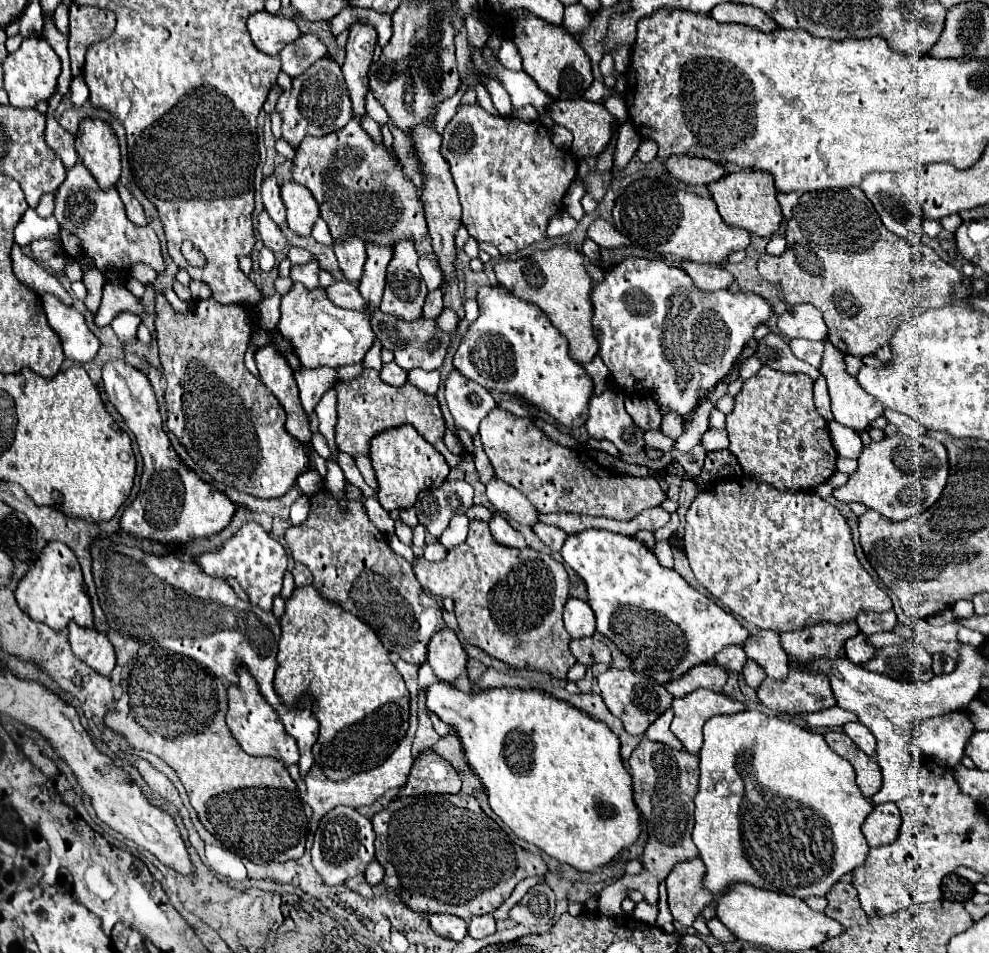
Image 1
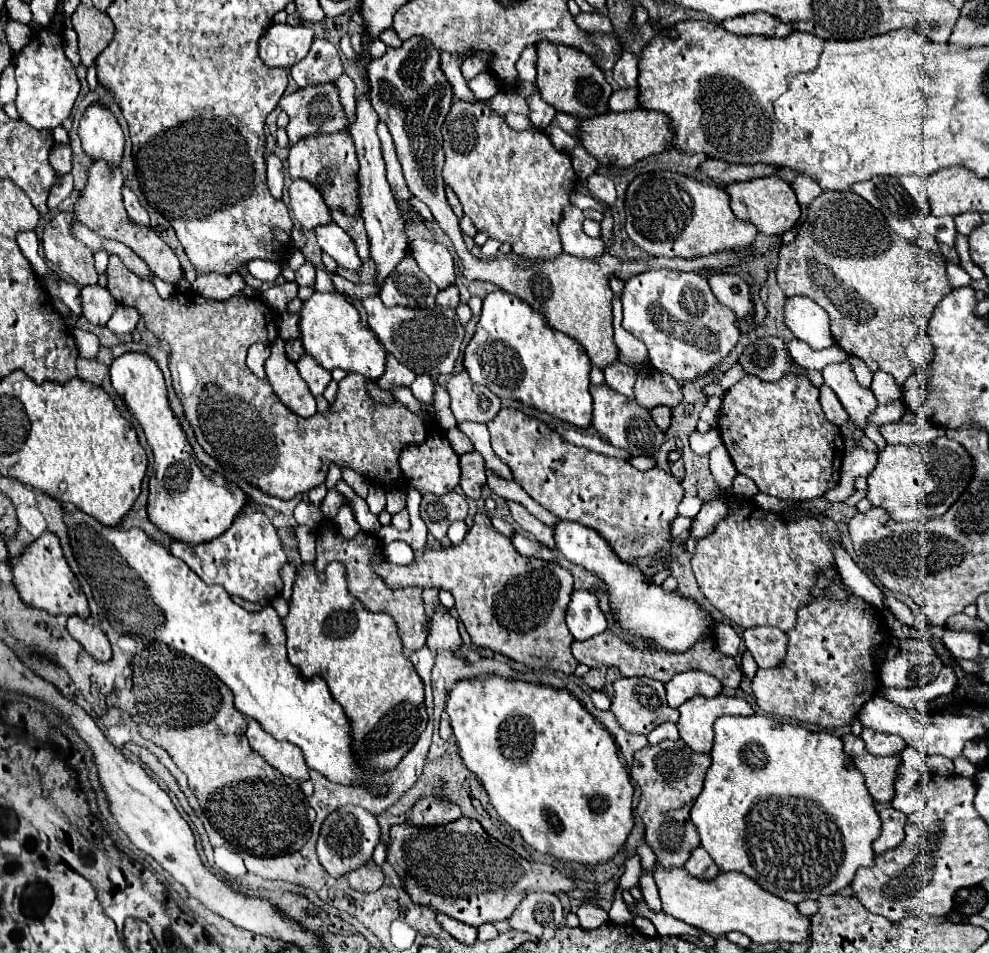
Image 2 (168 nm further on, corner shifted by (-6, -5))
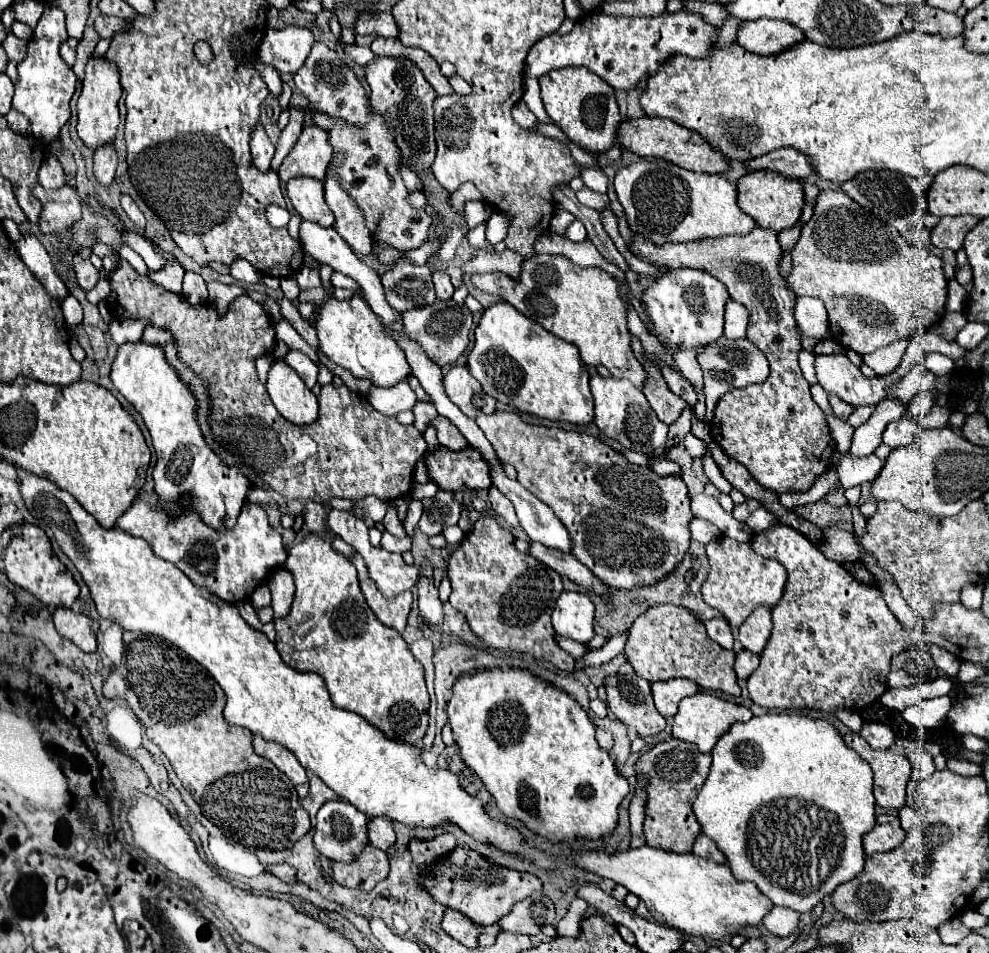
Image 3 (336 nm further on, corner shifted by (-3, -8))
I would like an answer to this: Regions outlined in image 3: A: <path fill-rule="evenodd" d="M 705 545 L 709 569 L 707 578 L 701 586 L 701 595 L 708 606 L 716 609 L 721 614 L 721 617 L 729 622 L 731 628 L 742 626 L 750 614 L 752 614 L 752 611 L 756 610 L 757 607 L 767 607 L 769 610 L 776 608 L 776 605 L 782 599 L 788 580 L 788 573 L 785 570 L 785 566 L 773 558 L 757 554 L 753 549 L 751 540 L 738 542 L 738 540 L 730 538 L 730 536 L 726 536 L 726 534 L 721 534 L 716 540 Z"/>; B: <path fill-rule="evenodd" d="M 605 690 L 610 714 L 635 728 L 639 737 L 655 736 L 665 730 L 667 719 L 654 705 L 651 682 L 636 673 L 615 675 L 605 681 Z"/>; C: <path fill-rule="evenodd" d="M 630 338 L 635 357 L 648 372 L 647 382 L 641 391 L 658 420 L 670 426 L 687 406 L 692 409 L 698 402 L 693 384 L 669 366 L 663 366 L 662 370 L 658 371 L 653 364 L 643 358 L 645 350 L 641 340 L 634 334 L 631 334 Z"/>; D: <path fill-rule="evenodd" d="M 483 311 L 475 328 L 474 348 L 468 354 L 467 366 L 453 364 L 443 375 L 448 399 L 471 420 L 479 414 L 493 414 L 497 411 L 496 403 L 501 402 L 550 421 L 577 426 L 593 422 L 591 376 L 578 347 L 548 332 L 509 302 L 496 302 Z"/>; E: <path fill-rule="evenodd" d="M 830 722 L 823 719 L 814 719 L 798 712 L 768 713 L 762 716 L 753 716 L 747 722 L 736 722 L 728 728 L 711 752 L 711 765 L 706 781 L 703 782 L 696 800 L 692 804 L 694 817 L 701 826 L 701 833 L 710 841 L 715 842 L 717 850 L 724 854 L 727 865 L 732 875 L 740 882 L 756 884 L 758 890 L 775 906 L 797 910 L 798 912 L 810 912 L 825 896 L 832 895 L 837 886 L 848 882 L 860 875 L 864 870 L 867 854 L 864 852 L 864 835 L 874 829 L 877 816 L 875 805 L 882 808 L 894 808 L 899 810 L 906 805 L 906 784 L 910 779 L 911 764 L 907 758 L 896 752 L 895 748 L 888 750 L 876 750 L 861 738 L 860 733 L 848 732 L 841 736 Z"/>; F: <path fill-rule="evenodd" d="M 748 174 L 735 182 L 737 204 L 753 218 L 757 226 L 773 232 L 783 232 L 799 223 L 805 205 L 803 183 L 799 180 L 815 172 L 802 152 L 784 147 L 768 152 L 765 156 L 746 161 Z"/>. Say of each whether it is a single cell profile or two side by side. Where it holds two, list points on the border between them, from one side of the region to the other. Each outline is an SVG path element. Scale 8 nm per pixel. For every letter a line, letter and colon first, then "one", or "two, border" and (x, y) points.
A: one
B: one
C: two, border (660, 371), (666, 386), (687, 405)
D: two, border (467, 366), (469, 373), (497, 401)
E: two, border (843, 736), (843, 741), (857, 753), (871, 770), (872, 792), (875, 804)
F: two, border (748, 173), (761, 170), (776, 171), (783, 176), (798, 180)

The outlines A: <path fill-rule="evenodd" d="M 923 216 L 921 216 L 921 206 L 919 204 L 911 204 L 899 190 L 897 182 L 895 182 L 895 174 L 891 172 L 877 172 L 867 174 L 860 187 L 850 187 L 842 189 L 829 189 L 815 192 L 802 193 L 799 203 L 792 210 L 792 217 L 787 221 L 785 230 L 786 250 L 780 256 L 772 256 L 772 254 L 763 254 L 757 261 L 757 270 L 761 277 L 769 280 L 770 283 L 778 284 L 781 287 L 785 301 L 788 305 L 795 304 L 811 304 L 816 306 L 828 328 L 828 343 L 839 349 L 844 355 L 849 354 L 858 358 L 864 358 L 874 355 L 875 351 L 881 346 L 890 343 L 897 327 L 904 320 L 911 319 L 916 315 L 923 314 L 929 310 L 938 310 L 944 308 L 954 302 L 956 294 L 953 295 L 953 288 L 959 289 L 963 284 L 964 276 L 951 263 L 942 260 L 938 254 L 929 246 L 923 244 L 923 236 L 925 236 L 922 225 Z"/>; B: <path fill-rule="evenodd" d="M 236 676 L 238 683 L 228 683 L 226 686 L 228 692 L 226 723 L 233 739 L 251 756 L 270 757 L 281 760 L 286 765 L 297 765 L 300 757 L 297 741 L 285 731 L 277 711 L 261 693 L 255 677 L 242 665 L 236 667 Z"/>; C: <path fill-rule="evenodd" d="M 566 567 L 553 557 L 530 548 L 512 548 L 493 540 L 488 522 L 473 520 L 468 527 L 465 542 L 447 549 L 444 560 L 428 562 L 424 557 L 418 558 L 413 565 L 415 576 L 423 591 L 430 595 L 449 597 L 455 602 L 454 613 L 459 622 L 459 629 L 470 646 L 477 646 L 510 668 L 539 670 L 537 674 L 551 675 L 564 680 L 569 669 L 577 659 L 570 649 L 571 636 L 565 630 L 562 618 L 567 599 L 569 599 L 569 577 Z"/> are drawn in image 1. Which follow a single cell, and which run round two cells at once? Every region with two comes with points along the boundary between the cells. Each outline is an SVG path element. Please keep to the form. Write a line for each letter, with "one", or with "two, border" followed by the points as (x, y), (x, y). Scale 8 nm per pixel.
A: two, border (860, 187), (864, 195), (872, 203), (880, 221), (890, 231), (910, 242), (921, 241)
B: one
C: one

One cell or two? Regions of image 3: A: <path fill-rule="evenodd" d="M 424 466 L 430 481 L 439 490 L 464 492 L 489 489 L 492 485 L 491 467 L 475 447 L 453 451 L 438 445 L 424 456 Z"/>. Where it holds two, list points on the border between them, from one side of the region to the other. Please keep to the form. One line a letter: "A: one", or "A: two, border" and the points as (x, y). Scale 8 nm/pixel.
A: one

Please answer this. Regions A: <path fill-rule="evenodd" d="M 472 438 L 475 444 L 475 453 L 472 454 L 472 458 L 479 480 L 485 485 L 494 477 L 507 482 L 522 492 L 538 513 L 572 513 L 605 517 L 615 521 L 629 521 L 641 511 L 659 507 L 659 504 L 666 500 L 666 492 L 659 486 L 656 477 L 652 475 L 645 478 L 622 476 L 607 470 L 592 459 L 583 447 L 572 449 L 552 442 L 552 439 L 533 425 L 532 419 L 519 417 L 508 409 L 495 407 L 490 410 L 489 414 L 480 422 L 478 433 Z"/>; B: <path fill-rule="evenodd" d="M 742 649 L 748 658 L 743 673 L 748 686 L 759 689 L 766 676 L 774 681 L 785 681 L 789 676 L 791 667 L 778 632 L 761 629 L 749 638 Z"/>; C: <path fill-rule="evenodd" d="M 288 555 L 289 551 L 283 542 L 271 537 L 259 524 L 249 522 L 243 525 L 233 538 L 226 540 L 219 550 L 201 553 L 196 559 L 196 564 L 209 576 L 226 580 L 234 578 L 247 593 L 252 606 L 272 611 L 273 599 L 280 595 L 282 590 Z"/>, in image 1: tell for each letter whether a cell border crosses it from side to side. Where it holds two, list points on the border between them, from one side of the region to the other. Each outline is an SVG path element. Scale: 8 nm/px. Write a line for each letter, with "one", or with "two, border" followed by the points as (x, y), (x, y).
A: two, border (479, 433), (481, 449), (490, 462), (494, 476)
B: two, border (748, 659), (754, 659), (767, 675)
C: one

